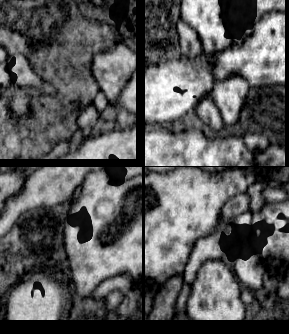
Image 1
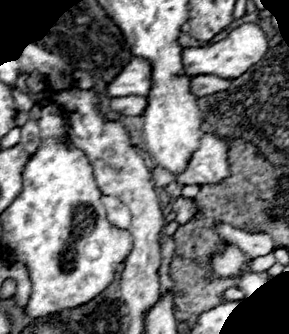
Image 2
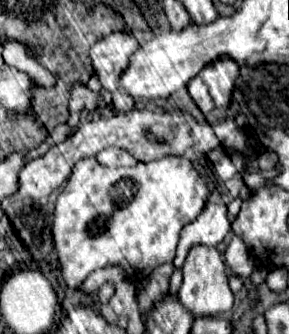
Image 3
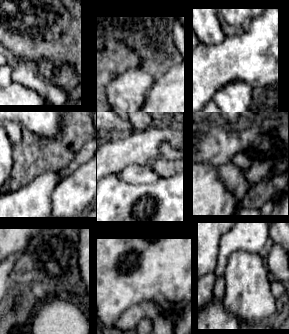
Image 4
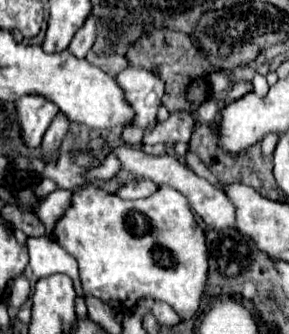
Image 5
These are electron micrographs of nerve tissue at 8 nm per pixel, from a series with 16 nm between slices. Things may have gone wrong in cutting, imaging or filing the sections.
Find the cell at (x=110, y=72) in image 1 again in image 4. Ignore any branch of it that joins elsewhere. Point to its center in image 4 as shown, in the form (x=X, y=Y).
(x=125, y=93)

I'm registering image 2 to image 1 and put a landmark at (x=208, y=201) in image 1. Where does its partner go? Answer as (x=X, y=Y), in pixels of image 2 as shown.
(x=47, y=159)

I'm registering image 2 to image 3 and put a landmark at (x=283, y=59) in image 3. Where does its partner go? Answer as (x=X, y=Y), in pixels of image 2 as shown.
(x=114, y=16)

